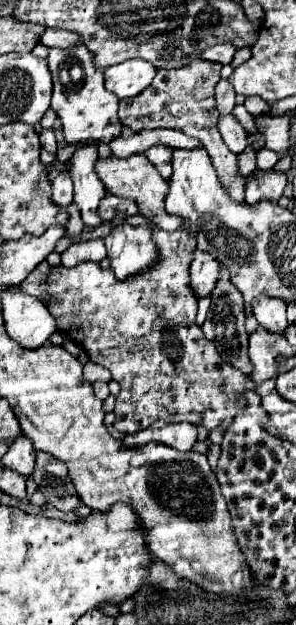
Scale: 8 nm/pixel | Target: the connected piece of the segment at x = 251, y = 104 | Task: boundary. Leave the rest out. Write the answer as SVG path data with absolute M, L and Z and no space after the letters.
M247 98L245 100L245 108L249 114L253 116L261 116L261 114L271 114L271 106L267 102L263 102L261 98Z

